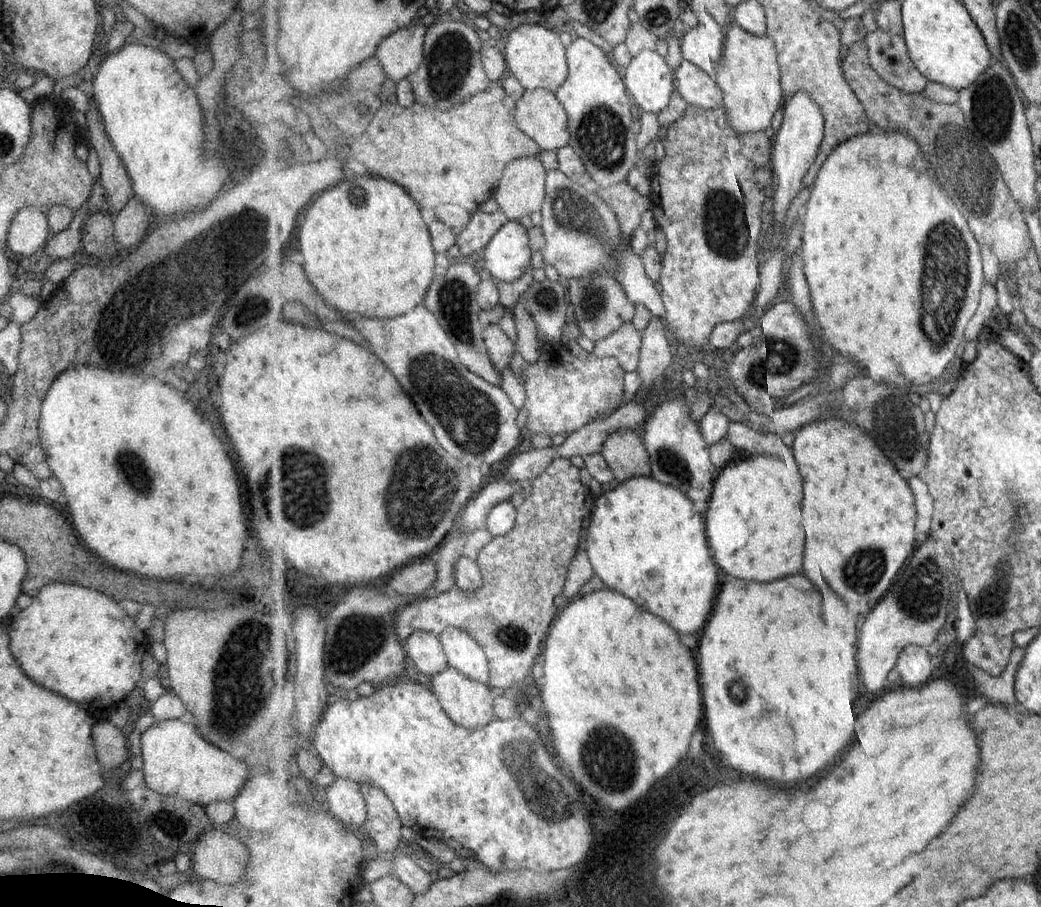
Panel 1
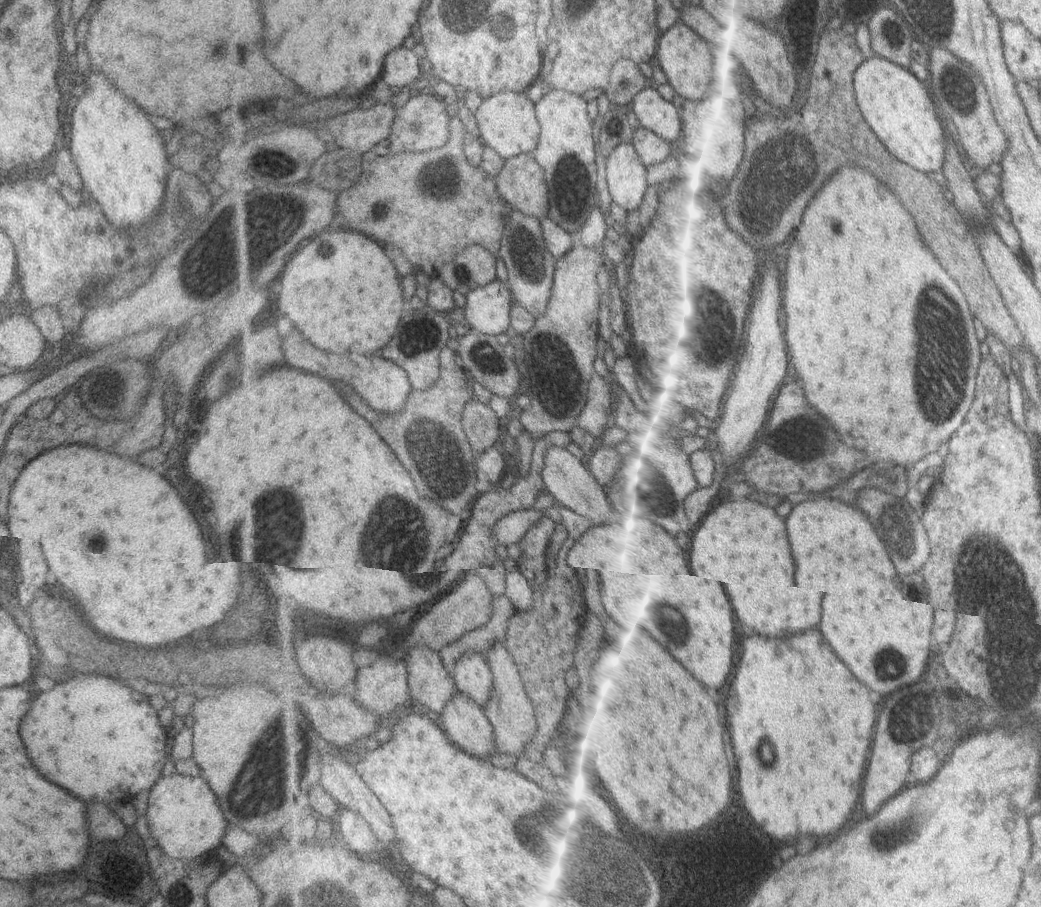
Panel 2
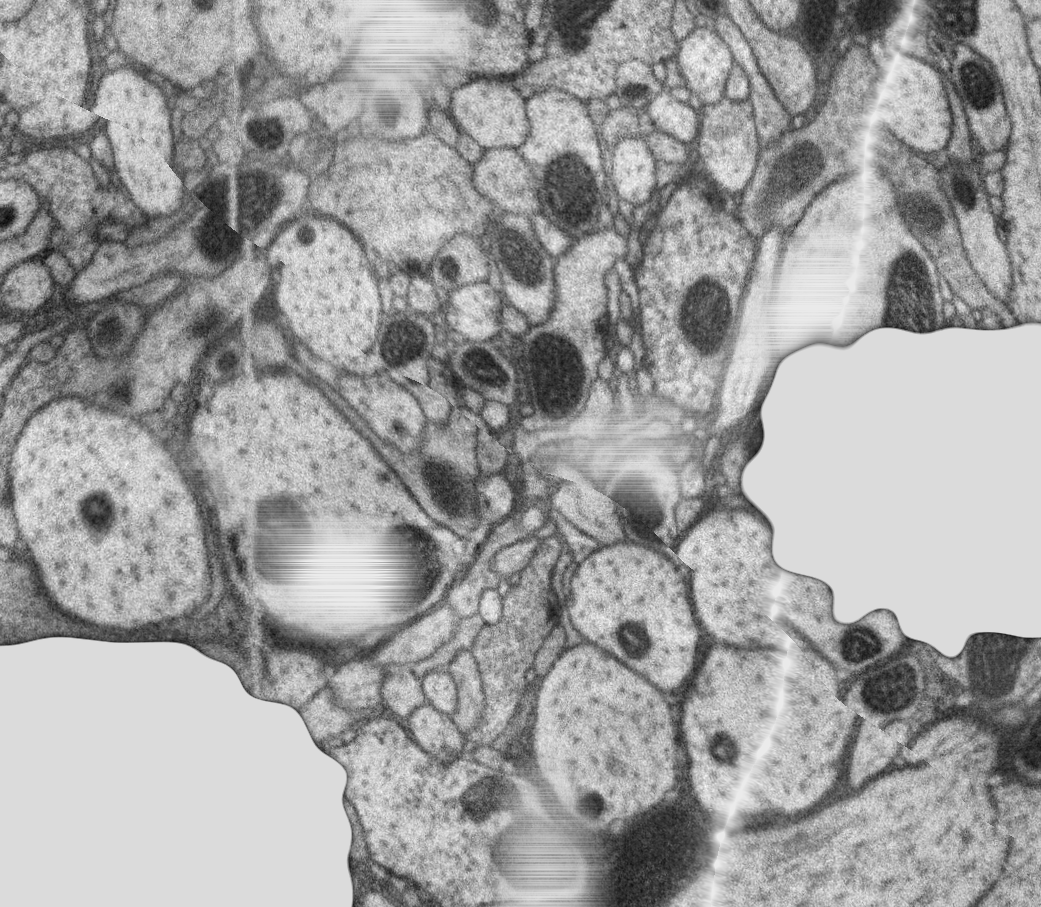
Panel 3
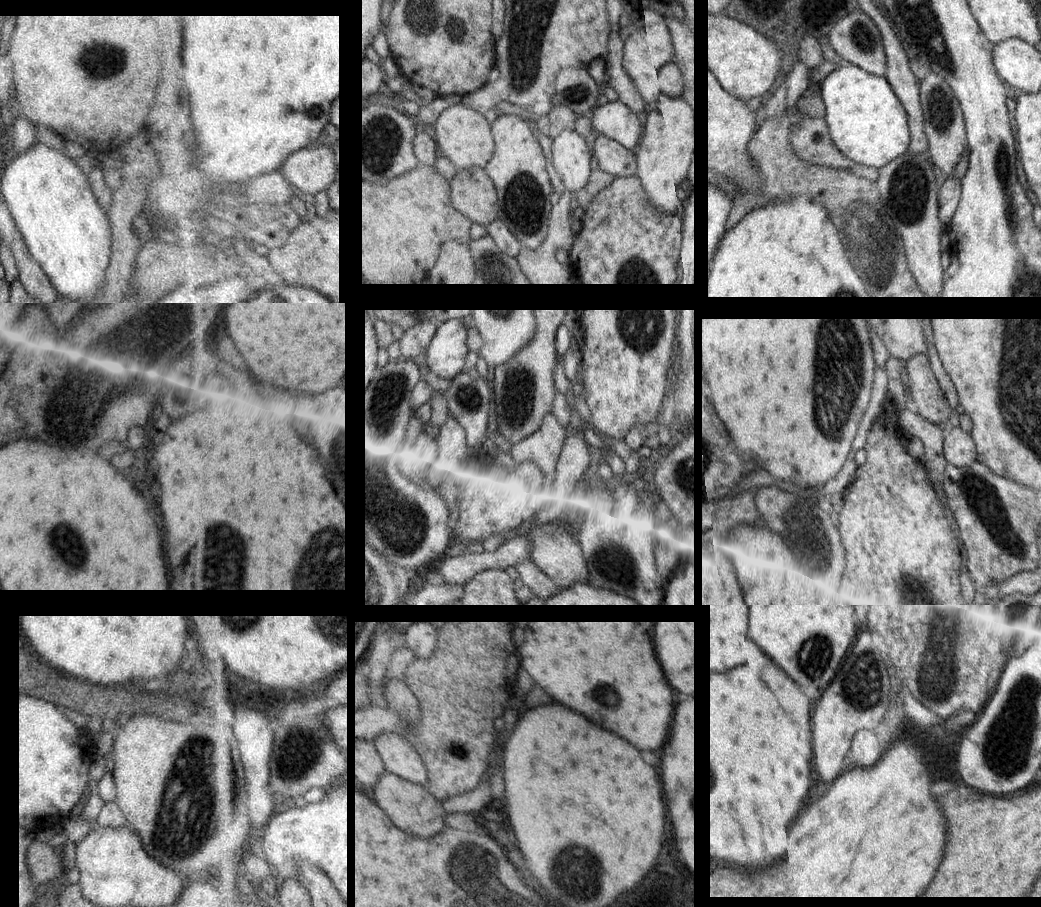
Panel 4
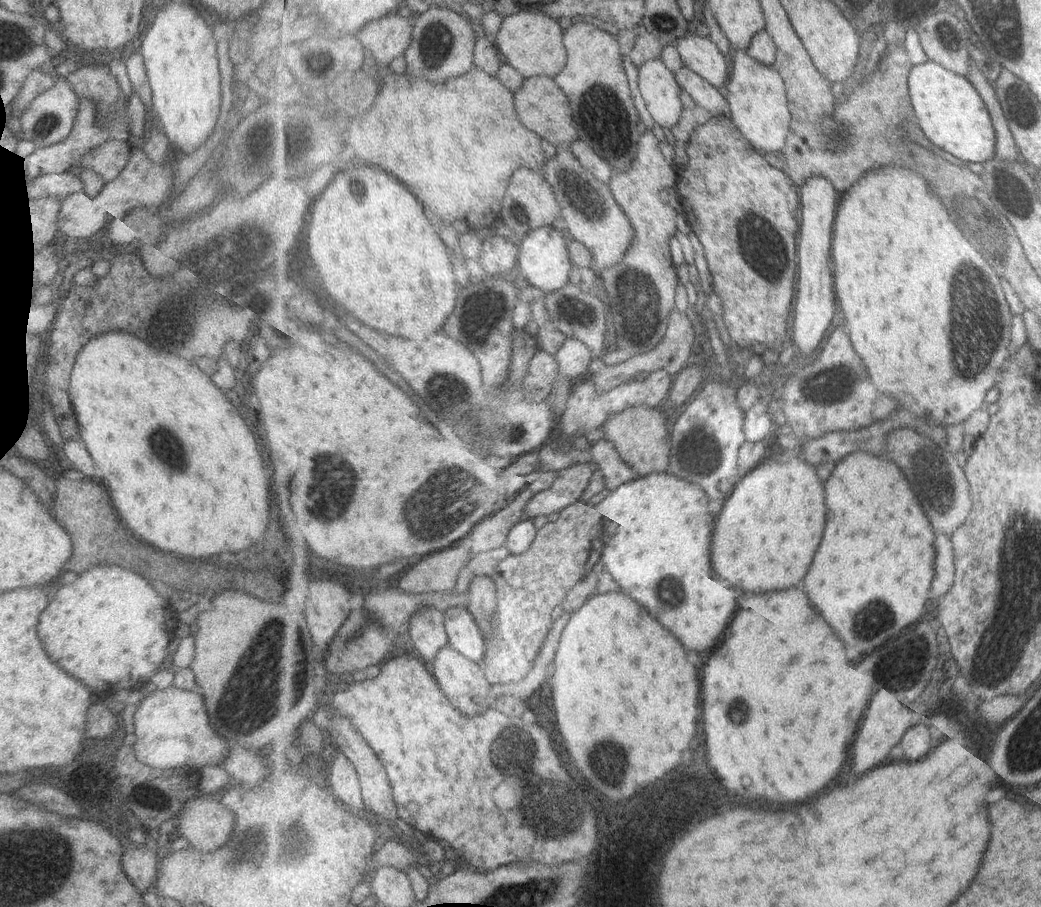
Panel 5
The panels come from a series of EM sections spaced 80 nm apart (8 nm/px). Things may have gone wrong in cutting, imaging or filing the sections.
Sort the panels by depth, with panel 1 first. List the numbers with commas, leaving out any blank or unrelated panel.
1, 4, 5, 3, 2

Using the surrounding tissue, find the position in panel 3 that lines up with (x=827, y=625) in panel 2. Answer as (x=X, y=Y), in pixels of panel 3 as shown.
(x=788, y=602)

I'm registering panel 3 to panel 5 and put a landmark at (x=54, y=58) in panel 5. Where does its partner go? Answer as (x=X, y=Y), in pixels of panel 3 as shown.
(x=8, y=146)

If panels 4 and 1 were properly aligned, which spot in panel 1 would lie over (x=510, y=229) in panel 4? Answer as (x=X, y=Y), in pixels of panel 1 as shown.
(x=584, y=156)

